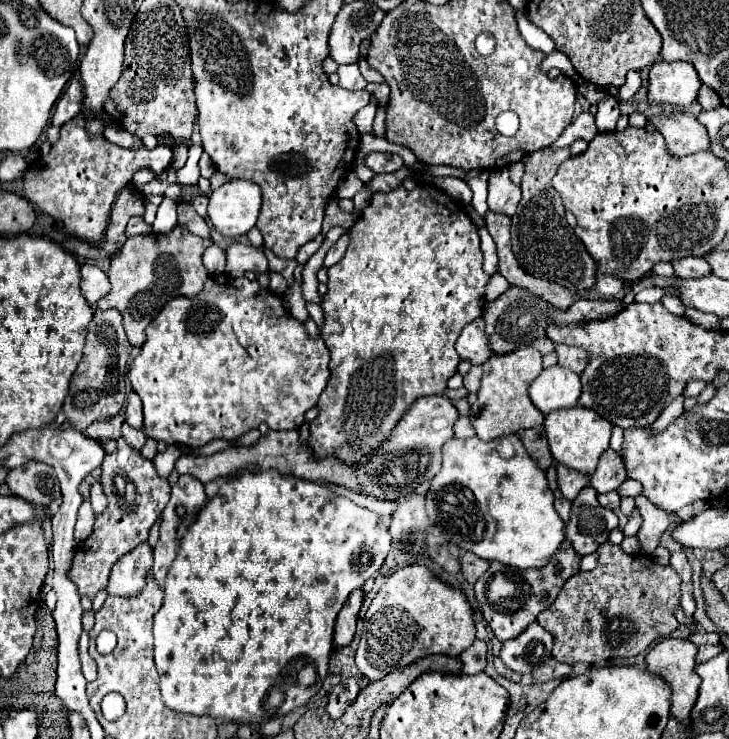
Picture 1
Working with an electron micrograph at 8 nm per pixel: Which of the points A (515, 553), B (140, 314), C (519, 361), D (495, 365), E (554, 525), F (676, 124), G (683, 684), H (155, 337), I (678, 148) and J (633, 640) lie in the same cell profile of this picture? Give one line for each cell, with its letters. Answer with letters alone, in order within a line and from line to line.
A E
B
C D
F I
G
H
J

